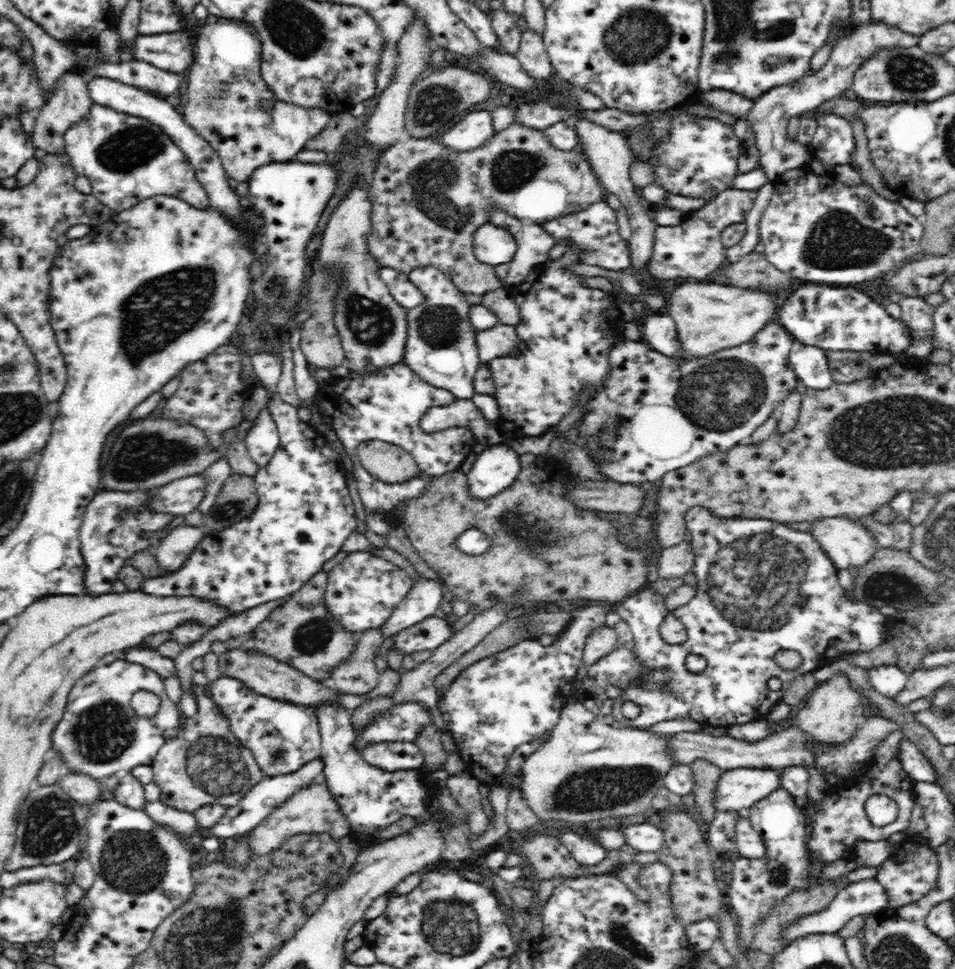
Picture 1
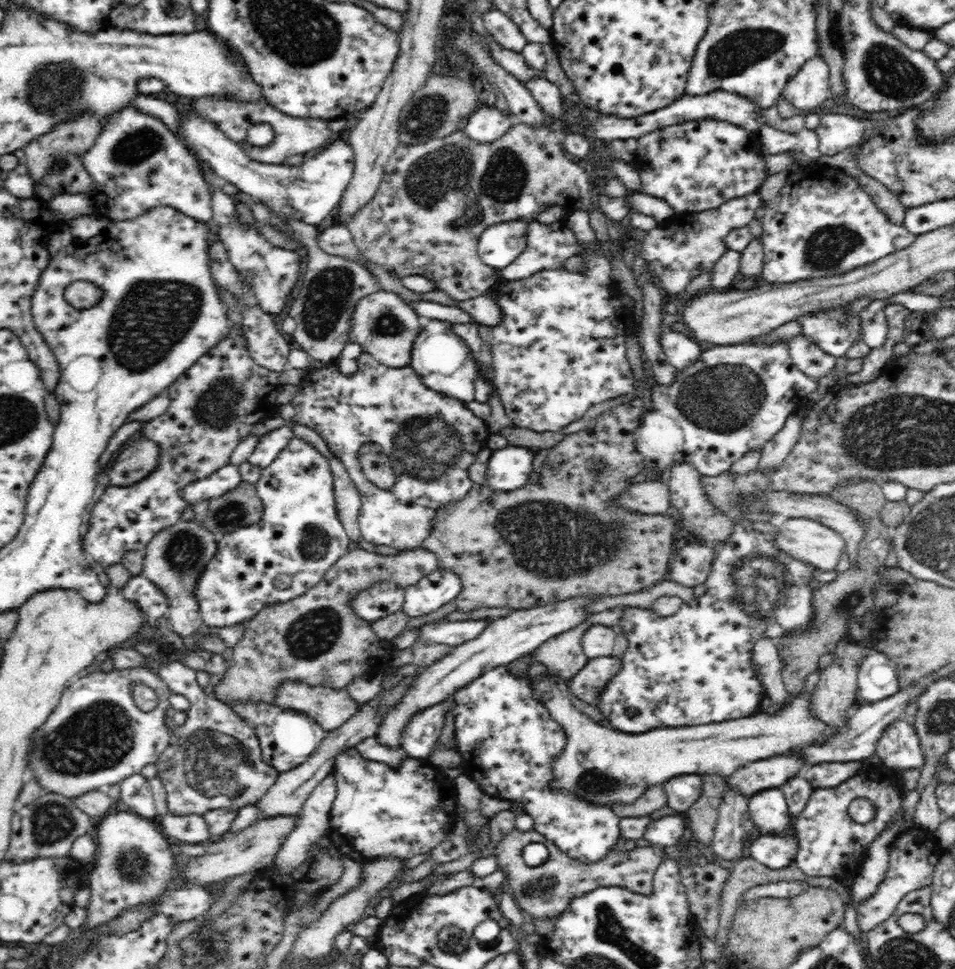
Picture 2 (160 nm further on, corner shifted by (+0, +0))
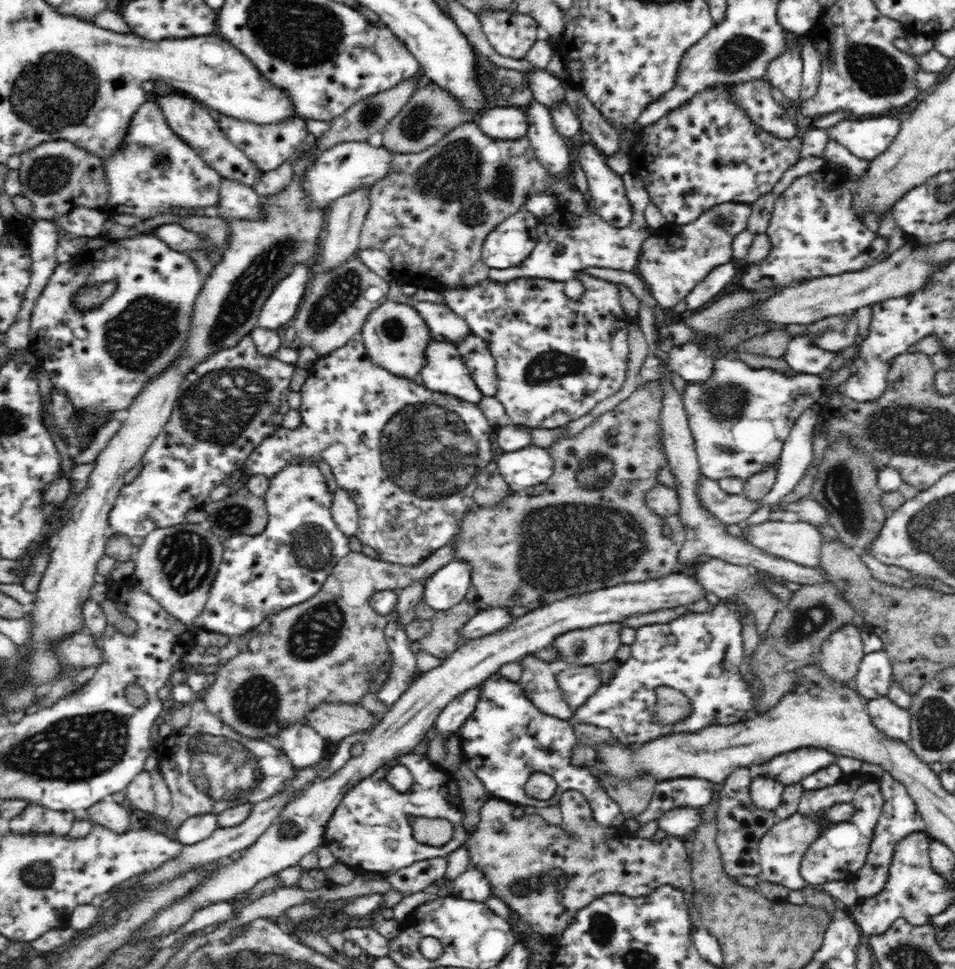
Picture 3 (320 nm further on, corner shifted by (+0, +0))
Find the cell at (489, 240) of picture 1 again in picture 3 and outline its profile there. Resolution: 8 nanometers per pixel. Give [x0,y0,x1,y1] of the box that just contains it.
[482,210,538,269]

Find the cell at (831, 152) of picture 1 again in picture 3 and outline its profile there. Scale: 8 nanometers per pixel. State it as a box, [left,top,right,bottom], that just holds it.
[829,115,901,162]

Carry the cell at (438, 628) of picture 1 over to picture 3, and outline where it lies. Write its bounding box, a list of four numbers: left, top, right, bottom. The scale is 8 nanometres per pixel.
[462,607,515,639]

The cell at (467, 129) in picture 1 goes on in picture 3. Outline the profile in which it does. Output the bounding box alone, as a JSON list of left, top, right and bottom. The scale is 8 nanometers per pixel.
[476,107,528,140]

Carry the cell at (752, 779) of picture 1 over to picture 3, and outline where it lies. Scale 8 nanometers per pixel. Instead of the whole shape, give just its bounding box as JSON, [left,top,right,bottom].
[751,746,836,785]

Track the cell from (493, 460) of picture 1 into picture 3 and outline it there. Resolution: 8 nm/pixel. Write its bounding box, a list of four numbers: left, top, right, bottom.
[497,445,553,494]

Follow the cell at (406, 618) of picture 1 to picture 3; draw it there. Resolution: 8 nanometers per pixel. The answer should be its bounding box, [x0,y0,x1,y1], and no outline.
[423,560,471,610]

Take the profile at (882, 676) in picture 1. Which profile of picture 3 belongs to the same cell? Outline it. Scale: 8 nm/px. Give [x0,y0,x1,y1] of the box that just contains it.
[851,649,893,700]

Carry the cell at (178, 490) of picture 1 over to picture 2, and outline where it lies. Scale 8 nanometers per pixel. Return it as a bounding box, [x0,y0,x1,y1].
[182,464,242,505]

